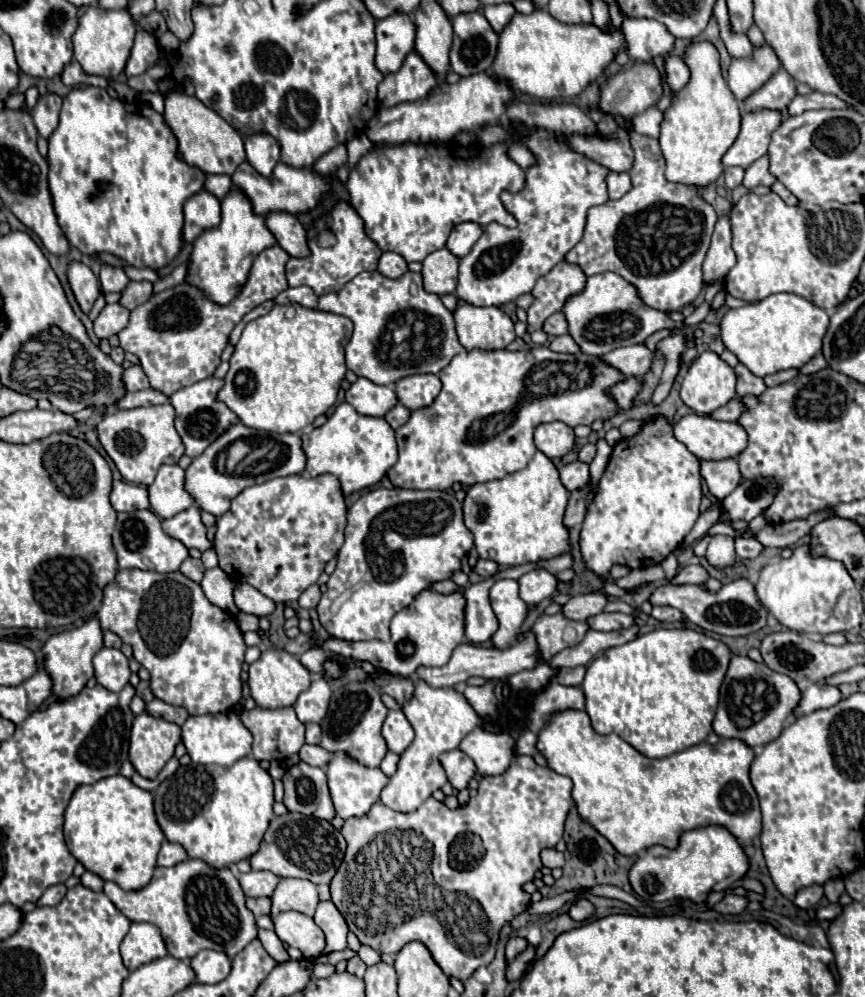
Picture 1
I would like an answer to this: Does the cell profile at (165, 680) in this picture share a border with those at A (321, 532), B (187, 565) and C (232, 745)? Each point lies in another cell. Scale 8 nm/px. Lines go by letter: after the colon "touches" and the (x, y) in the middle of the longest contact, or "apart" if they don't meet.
A: apart
B: touches (187, 576)
C: touches (210, 713)

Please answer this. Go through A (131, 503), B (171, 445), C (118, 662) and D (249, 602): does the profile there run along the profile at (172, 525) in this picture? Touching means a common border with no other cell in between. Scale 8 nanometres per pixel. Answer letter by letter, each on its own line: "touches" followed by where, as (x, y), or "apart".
A: apart
B: apart
C: apart
D: apart

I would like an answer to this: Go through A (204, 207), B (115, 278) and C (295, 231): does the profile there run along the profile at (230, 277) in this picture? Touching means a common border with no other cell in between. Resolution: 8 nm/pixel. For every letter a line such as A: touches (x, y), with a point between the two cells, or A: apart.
A: touches (214, 226)
B: apart
C: touches (270, 230)

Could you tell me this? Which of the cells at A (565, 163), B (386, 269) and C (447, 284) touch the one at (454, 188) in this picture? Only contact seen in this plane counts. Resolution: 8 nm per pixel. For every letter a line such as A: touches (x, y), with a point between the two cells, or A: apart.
A: touches (505, 208)
B: touches (397, 254)
C: touches (432, 252)

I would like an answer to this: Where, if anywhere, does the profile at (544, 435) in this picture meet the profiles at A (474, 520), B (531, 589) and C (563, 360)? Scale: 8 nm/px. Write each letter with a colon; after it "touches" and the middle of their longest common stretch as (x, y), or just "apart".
A: touches (543, 454)
B: apart
C: touches (546, 422)

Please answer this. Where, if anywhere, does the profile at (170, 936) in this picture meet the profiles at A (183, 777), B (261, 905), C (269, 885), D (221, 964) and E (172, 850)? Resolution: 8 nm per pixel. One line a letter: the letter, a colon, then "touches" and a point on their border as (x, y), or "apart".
A: touches (210, 864)
B: touches (248, 908)
C: touches (240, 885)
D: touches (213, 950)
E: touches (172, 864)

